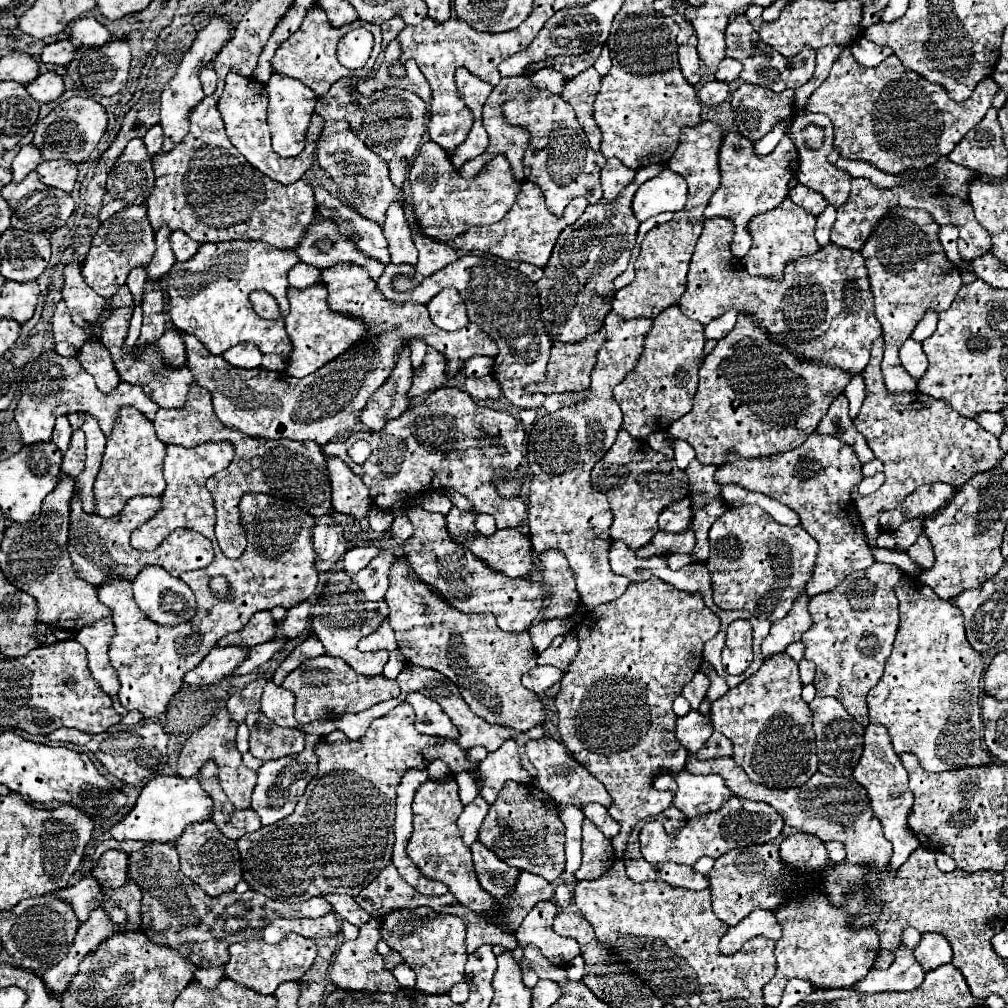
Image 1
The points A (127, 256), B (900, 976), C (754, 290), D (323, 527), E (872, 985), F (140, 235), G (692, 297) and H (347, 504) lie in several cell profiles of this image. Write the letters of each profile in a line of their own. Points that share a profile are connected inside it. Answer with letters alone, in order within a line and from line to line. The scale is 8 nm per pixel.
A F
B E
C G
D
H

